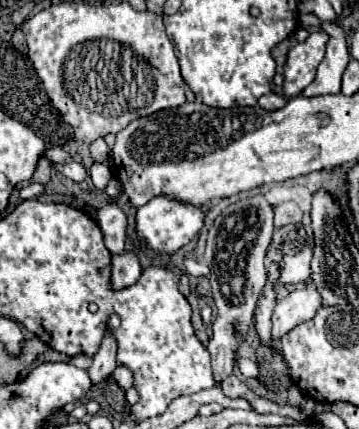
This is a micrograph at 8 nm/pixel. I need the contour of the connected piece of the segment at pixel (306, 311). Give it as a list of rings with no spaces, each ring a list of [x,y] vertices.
[[[307,283],[303,291],[301,289],[291,291],[273,309],[273,317],[271,317],[273,339],[281,339],[291,329],[295,329],[295,325],[313,319],[319,307],[321,307],[321,297],[311,283]]]

